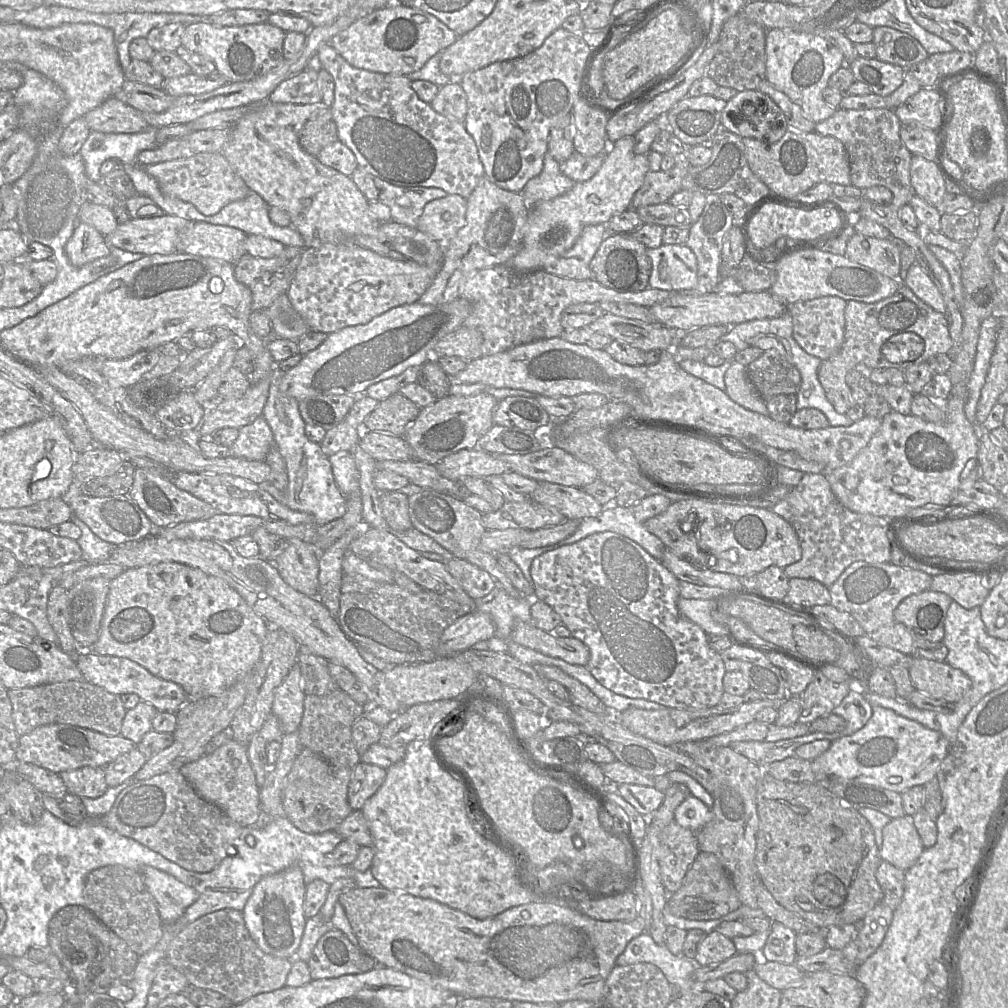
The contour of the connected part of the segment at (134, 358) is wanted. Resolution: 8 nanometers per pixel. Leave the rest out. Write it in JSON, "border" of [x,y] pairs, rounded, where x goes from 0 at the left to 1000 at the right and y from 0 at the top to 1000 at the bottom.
{"border":[[[143,346],[126,355],[103,356],[100,369],[111,383],[128,385],[142,376],[159,353],[156,348]]]}

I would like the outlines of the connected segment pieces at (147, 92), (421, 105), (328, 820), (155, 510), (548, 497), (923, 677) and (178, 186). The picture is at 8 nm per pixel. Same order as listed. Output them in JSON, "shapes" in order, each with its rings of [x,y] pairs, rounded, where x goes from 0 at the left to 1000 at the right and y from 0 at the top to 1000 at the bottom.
{"shapes":[[[[124,79],[113,96],[131,107],[145,112],[163,111],[173,100],[173,97],[161,88],[127,79]]],[[[319,44],[314,53],[317,68],[325,70],[332,82],[331,101],[327,106],[334,125],[335,138],[352,154],[355,165],[364,172],[402,187],[437,187],[443,192],[463,197],[481,175],[472,142],[459,121],[446,119],[419,100],[402,74],[381,73],[347,64],[327,44]]],[[[301,742],[282,775],[281,799],[284,811],[298,824],[317,827],[331,824],[349,806],[345,780],[350,763],[332,761],[306,742]]],[[[135,464],[133,479],[127,491],[137,500],[155,525],[163,525],[180,518],[204,516],[217,509],[207,499],[175,483],[156,466],[147,464]]],[[[535,478],[525,493],[554,506],[563,516],[591,513],[598,506],[598,502],[577,485],[546,478]]],[[[907,652],[902,668],[908,685],[941,697],[949,697],[964,682],[963,674],[938,656]]],[[[200,152],[188,157],[140,166],[156,180],[163,193],[189,201],[203,214],[215,212],[227,201],[240,198],[248,191],[242,179],[219,152]]]]}

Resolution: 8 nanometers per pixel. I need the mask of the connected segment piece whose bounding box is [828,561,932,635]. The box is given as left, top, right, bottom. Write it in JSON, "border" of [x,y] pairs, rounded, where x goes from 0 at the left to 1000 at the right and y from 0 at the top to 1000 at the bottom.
{"border":[[[851,557],[841,562],[829,577],[821,584],[824,600],[844,609],[854,620],[859,630],[875,621],[885,619],[887,605],[903,590],[922,585],[925,571],[903,563],[895,563],[885,559],[860,559]]]}

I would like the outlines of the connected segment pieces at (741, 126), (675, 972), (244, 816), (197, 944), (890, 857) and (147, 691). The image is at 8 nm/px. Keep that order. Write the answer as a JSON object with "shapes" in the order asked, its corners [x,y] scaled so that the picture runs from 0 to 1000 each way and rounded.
{"shapes":[[[[749,88],[731,90],[730,94],[720,101],[716,109],[716,126],[736,137],[746,137],[749,122],[744,119],[741,104],[744,101],[752,101],[754,103],[755,100],[753,99],[753,91],[749,90]]],[[[642,925],[622,937],[619,944],[613,948],[611,957],[621,958],[635,954],[652,958],[664,975],[673,981],[673,987],[693,986],[696,983],[696,976],[688,972],[688,966],[692,958],[690,953],[667,946],[660,937],[652,937]]],[[[229,732],[211,747],[183,759],[179,767],[200,793],[216,801],[240,820],[248,820],[257,813],[258,782],[246,752],[244,739]]],[[[221,902],[217,904],[213,904],[207,907],[204,907],[192,915],[186,918],[168,937],[164,952],[169,955],[171,958],[173,958],[178,964],[180,964],[187,972],[189,979],[192,980],[200,980],[200,981],[208,981],[211,983],[215,983],[219,985],[220,987],[224,988],[226,991],[229,992],[230,996],[238,996],[249,989],[263,984],[269,984],[275,981],[278,981],[282,978],[284,978],[284,971],[287,966],[287,963],[290,958],[290,952],[291,951],[285,951],[285,950],[277,950],[273,949],[267,946],[262,945],[256,938],[252,935],[252,933],[249,931],[247,924],[243,918],[241,907],[239,904],[232,903],[232,902]]],[[[905,810],[884,813],[875,823],[874,852],[893,863],[905,860],[917,842]]],[[[78,641],[77,648],[73,652],[83,676],[117,690],[135,688],[140,695],[151,699],[157,706],[175,708],[188,694],[179,680],[153,671],[142,661],[127,653],[98,650],[90,645],[79,645]]]]}

